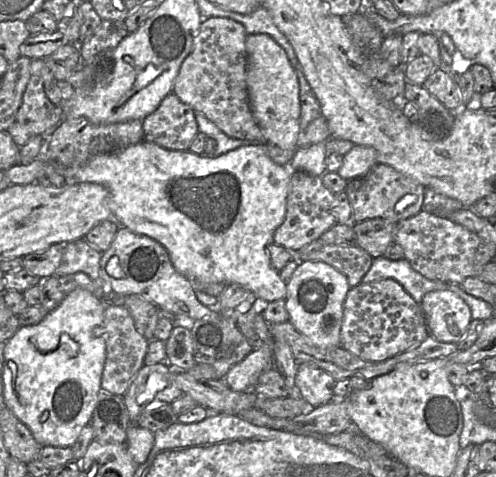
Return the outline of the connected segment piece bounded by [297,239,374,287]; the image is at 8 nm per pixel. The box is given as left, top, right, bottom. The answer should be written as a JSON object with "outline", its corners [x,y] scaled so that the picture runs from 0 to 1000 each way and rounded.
{"outline":[[[643,501],[599,526],[601,547],[647,547],[700,581],[708,602],[728,595],[754,541],[734,522],[704,514],[651,512]]]}

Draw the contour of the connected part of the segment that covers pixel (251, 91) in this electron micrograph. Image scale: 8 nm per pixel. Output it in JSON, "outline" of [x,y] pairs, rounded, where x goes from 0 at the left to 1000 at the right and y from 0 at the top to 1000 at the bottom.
{"outline":[[[502,71],[496,84],[498,184],[508,237],[538,300],[595,319],[605,273],[605,201],[599,151],[575,105],[538,71]]]}

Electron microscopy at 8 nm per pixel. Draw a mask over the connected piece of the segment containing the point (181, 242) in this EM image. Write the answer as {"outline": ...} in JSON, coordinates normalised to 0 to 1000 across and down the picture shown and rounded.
{"outline":[[[288,296],[125,356],[133,384],[210,388],[220,403],[220,436],[230,461],[321,507],[337,524],[355,568],[379,587],[456,597],[478,593],[538,633],[577,627],[579,595],[548,558],[538,516],[550,509],[552,486],[575,459],[585,354],[544,331],[538,300],[488,306],[435,329],[413,329]]]}

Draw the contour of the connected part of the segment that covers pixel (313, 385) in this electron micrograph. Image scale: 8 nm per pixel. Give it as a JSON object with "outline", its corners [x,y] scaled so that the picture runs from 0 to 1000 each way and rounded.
{"outline":[[[601,759],[595,792],[609,834],[631,853],[665,843],[675,830],[677,797],[655,776],[621,759]]]}

